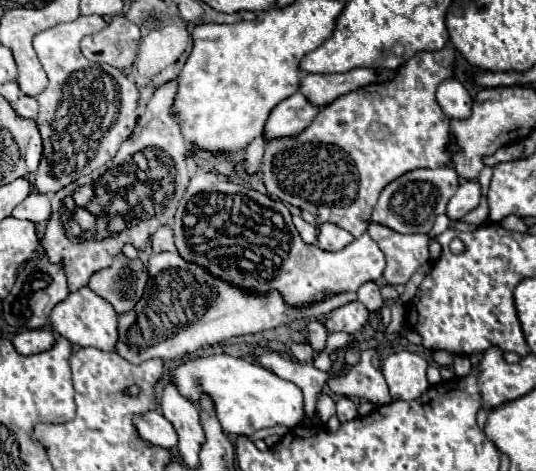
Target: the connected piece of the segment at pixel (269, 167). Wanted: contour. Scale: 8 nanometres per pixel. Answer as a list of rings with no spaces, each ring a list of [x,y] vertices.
[[[449,46],[439,52],[419,52],[397,70],[393,80],[383,84],[369,84],[343,94],[327,104],[303,132],[267,140],[261,170],[269,196],[315,214],[319,224],[333,222],[359,238],[363,232],[367,232],[373,206],[377,204],[381,190],[391,180],[417,168],[451,166],[447,152],[449,118],[441,112],[435,100],[435,90],[443,80],[451,78],[453,58],[455,50]]]

